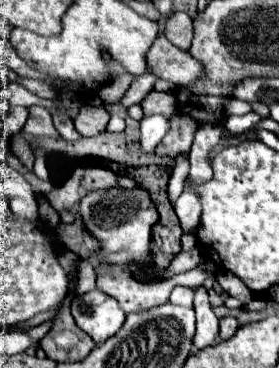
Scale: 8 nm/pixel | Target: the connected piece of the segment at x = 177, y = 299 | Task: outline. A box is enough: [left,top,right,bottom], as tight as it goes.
[170,287,192,305]

